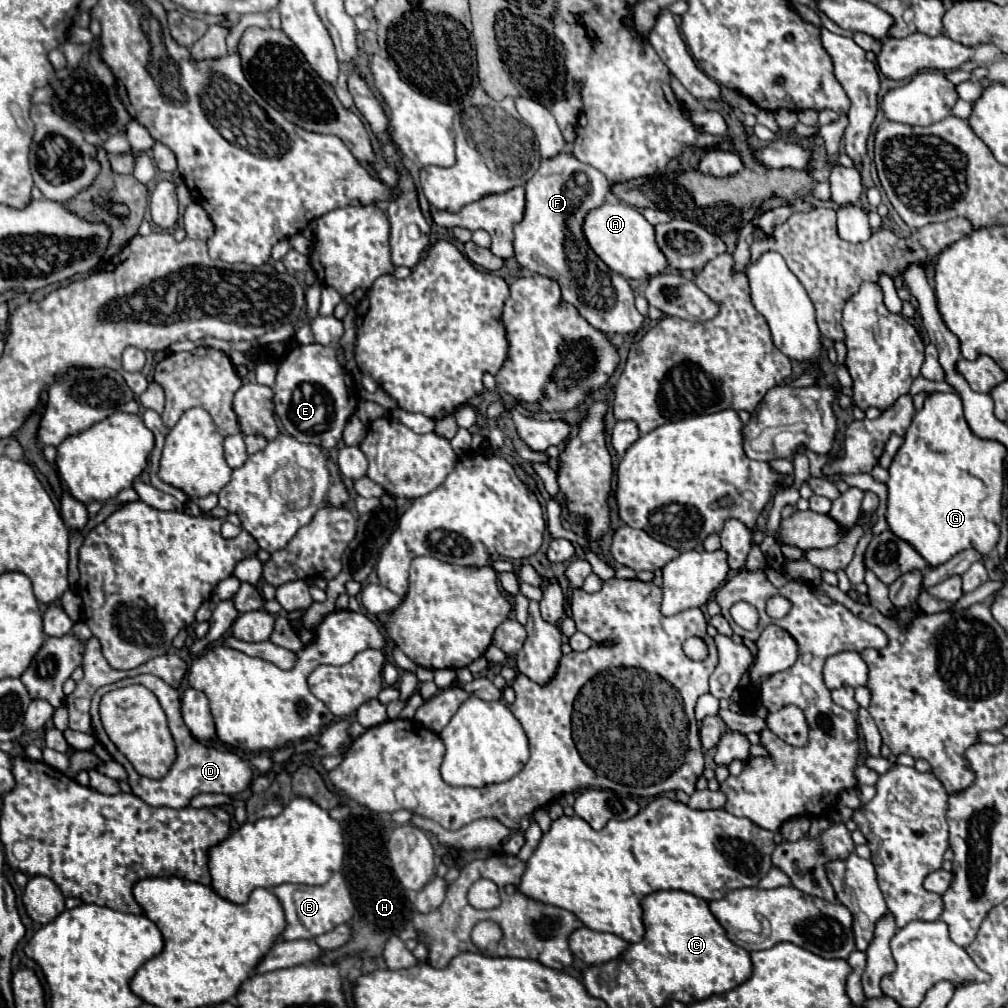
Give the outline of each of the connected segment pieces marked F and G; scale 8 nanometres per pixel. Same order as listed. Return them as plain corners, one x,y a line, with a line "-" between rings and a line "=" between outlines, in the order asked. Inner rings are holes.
561,153
553,159
541,159
541,167
527,181
527,207
521,223
515,225
515,259
521,267
535,271
537,275
555,279
561,287
561,295
565,303
571,303
587,323
591,323
597,331
603,333
633,333
641,327
643,315
633,305
633,291
619,273
609,273
609,267
591,251
585,235
583,235
583,219
587,211
601,207
609,193
609,181
595,167
577,161
575,157
=
933,393
925,399
921,411
915,413
907,433
905,443
897,451
891,467
889,467
889,499
887,499
887,525
889,529
911,543
915,551
927,561
929,567
939,567
949,561
953,555
965,549
975,549
983,557
987,557
999,539
999,523
1001,523
1001,491
1003,491
1003,459
1007,449
989,439
975,437
963,417
963,403
955,393
-
925,453
935,453
935,461
927,461

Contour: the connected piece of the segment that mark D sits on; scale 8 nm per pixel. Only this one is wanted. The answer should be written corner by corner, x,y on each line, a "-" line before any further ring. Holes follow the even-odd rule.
137,675
137,677
131,677
131,679
125,679
125,681
119,681
117,685
105,685
101,687
93,701
91,701
91,721
93,721
93,729
95,729
95,735
97,739
105,745
105,749
113,755
115,761
119,761
127,773
129,773
129,785
133,789
133,793
137,797
141,797
145,803
153,805
153,807
173,807
173,809
181,809
181,807
187,807
189,805
189,799
197,793
223,793
223,795
237,795
241,791
245,791
253,779
253,771
249,767
247,761
243,761
241,757
233,755
233,753
227,753
227,751
217,751
213,747
207,747
203,743
199,743
191,733
189,729
185,727
183,719
181,719
181,713
179,713
179,693
177,689
173,689
171,685
167,685
163,679
155,677
155,675
-
127,685
145,685
149,691
155,693
155,697
159,699
165,715
167,715
167,725
169,725
169,731
175,739
175,747
177,747
177,757
173,761
173,765
169,767
169,771
161,777
161,779
149,779
149,777
143,777
139,775
133,765
129,763
129,759
111,743
111,739
107,737
103,725
101,725
101,719
99,719
99,701
101,697
115,689
115,687
127,687

